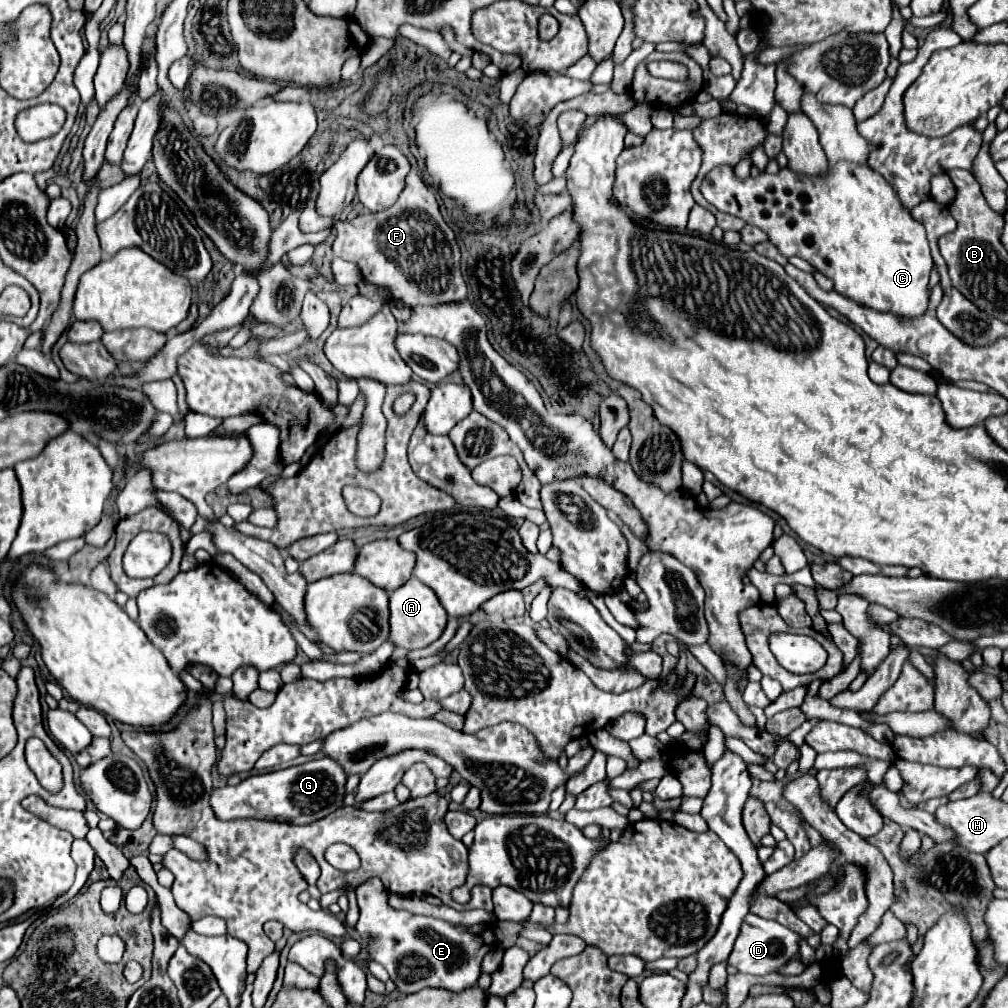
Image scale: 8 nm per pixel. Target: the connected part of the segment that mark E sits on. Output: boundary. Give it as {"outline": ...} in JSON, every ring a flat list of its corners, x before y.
{"outline":[[371,877,357,887,357,901,361,917,355,929,367,943,369,957,387,969,401,993,417,993,423,987,463,991,477,983,481,961,495,943,489,923,453,927,441,919,397,911,387,903,387,891,379,877]]}

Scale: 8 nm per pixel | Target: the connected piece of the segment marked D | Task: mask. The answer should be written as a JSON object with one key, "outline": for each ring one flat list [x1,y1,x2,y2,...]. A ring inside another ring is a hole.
{"outline":[[747,913,747,917,741,923,739,937,735,941,735,947,729,955,729,963,735,965,741,973,751,973,751,975,769,975,775,973,783,963,799,955,799,935,793,933,791,929,769,921,761,919,753,913]]}

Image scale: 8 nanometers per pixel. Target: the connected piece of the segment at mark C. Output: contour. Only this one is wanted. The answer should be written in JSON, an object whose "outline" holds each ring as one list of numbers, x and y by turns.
{"outline":[[837,161,821,175,797,173,791,167,781,167,775,175,759,173,757,177,739,179,729,165,711,169,701,181,703,197,723,213,731,213,749,225,767,233,769,241,785,255,799,255,817,271,829,277,835,291,855,299,877,311,891,311,901,317,917,317,927,313,927,283,933,269,925,227,917,223,909,209,897,197,895,187,869,165]]}

